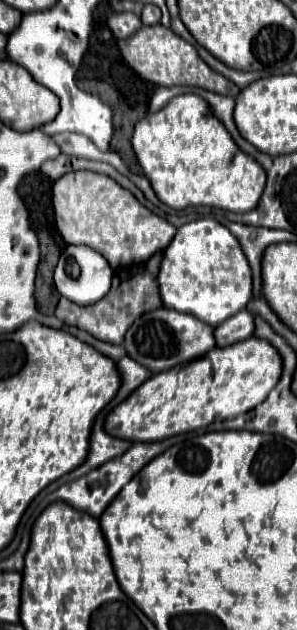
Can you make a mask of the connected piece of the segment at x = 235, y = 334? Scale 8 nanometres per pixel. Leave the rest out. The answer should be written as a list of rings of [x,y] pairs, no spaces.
[[[249,311],[237,313],[235,317],[223,321],[223,325],[215,327],[217,347],[227,347],[237,341],[245,341],[255,335],[255,317]]]

